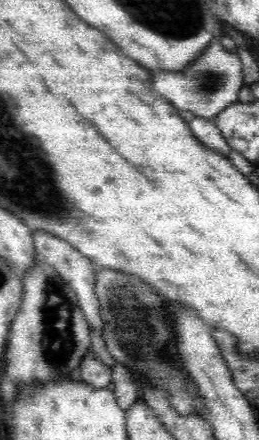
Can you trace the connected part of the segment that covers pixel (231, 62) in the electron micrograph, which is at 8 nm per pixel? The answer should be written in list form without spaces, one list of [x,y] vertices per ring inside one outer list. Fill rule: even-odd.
[[[215,40],[215,44],[211,44],[198,57],[184,73],[165,72],[165,74],[157,74],[155,78],[155,90],[159,94],[163,94],[167,100],[173,100],[171,104],[181,108],[181,110],[189,110],[193,112],[195,117],[203,117],[207,119],[215,118],[219,111],[226,106],[239,102],[239,90],[243,88],[243,64],[236,53],[225,52],[225,49],[219,40]]]

